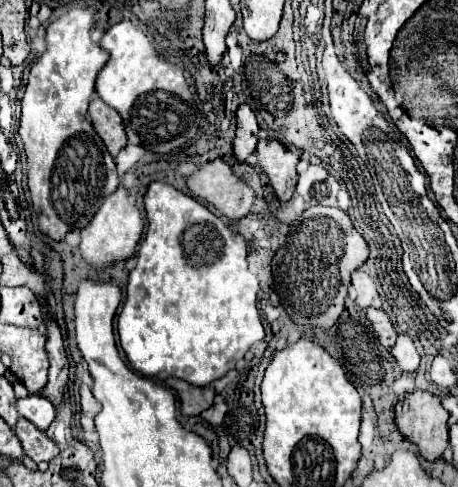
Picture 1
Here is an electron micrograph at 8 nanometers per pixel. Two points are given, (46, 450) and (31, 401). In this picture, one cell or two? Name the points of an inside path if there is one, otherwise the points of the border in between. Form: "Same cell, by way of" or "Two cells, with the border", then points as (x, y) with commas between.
Two cells, with the border (21, 417), (30, 420), (30, 422), (32, 422), (32, 424), (35, 424), (38, 428), (40, 428), (40, 430), (46, 431)

